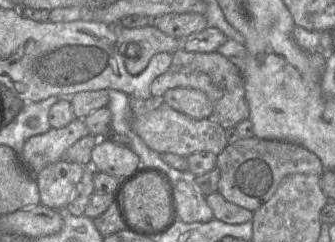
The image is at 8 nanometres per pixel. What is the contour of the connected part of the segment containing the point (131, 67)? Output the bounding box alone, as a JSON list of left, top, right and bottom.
[112,24,178,75]

